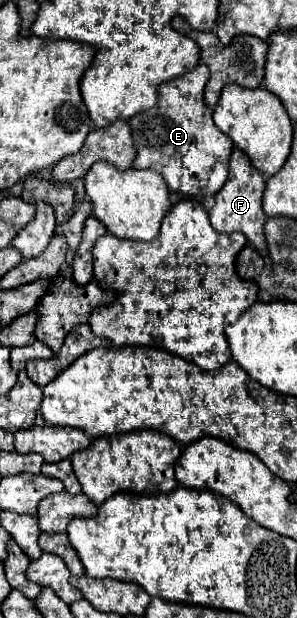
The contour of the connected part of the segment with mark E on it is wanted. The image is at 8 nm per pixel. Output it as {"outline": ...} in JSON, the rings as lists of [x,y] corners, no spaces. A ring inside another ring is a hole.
{"outline":[[[207,65],[167,81],[159,87],[159,99],[153,109],[135,115],[129,125],[137,147],[135,169],[155,169],[163,175],[167,187],[189,197],[215,195],[227,181],[227,165],[233,141],[213,123],[213,111],[203,101],[203,89],[209,81]]]}

